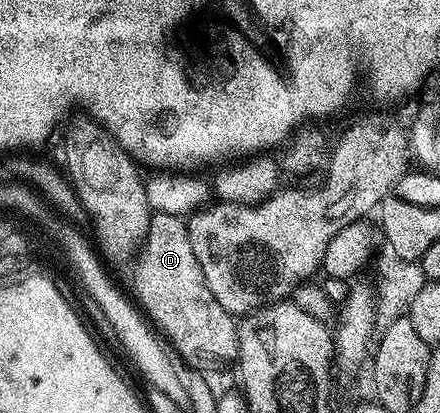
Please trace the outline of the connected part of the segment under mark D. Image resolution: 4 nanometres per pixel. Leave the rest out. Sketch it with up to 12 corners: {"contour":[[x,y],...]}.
{"contour":[[152,213],[134,301],[184,363],[238,359],[182,217]]}

